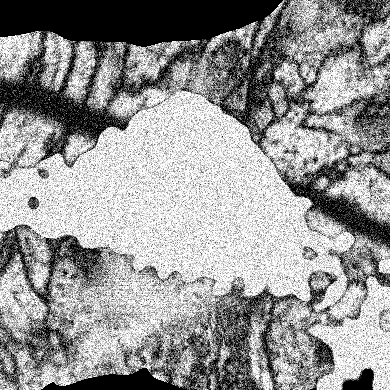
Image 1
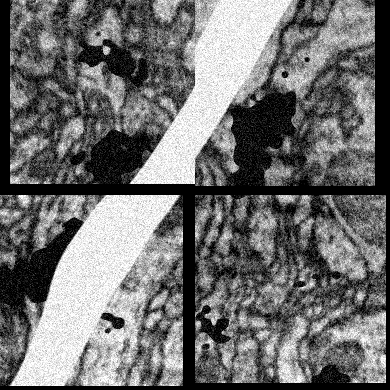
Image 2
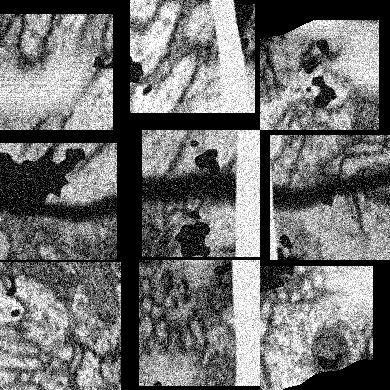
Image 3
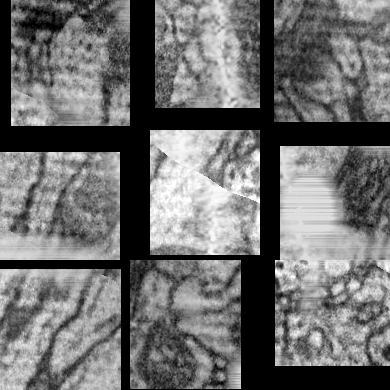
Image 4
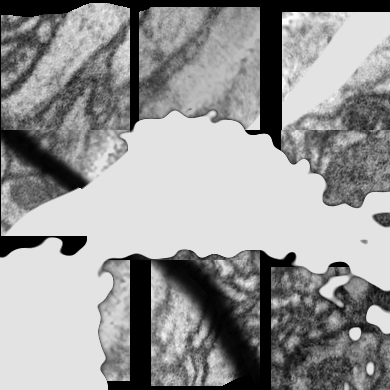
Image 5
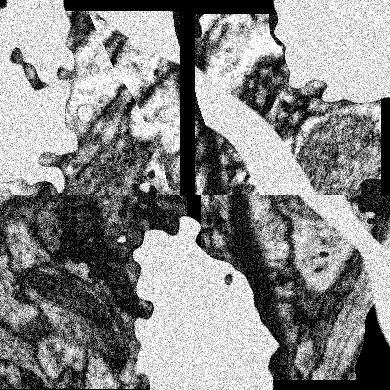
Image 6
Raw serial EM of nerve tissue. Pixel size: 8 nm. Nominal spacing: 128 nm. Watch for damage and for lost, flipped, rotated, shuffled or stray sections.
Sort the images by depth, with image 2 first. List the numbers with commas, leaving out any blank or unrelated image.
2, 5, 6, 3, 1, 4

